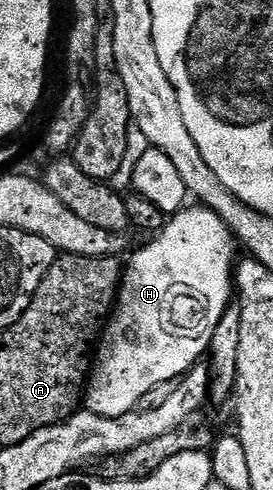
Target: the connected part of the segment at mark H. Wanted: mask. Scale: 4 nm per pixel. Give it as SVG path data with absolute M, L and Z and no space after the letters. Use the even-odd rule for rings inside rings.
M185 208L171 215L164 229L151 239L153 242L126 262L118 305L103 331L98 357L86 383L86 402L93 411L133 409L139 403L139 392L119 386L127 374L133 374L144 390L163 382L175 383L192 369L192 350L209 349L215 326L234 294L238 242L212 210L195 209Z

